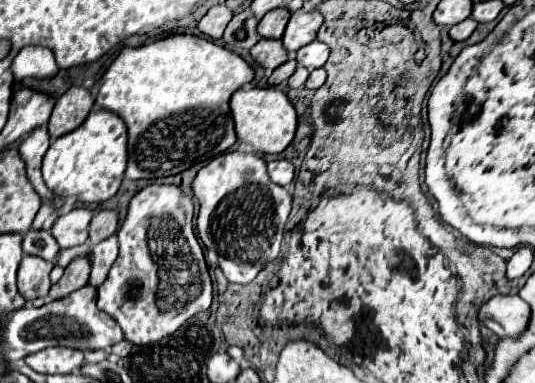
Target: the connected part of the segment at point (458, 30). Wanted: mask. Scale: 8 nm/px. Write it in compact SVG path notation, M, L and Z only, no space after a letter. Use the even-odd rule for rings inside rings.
M467 18L467 20L463 20L461 24L455 24L455 26L449 30L449 36L451 36L453 40L467 40L467 38L473 34L475 28L477 28L477 22L475 22L473 18Z

